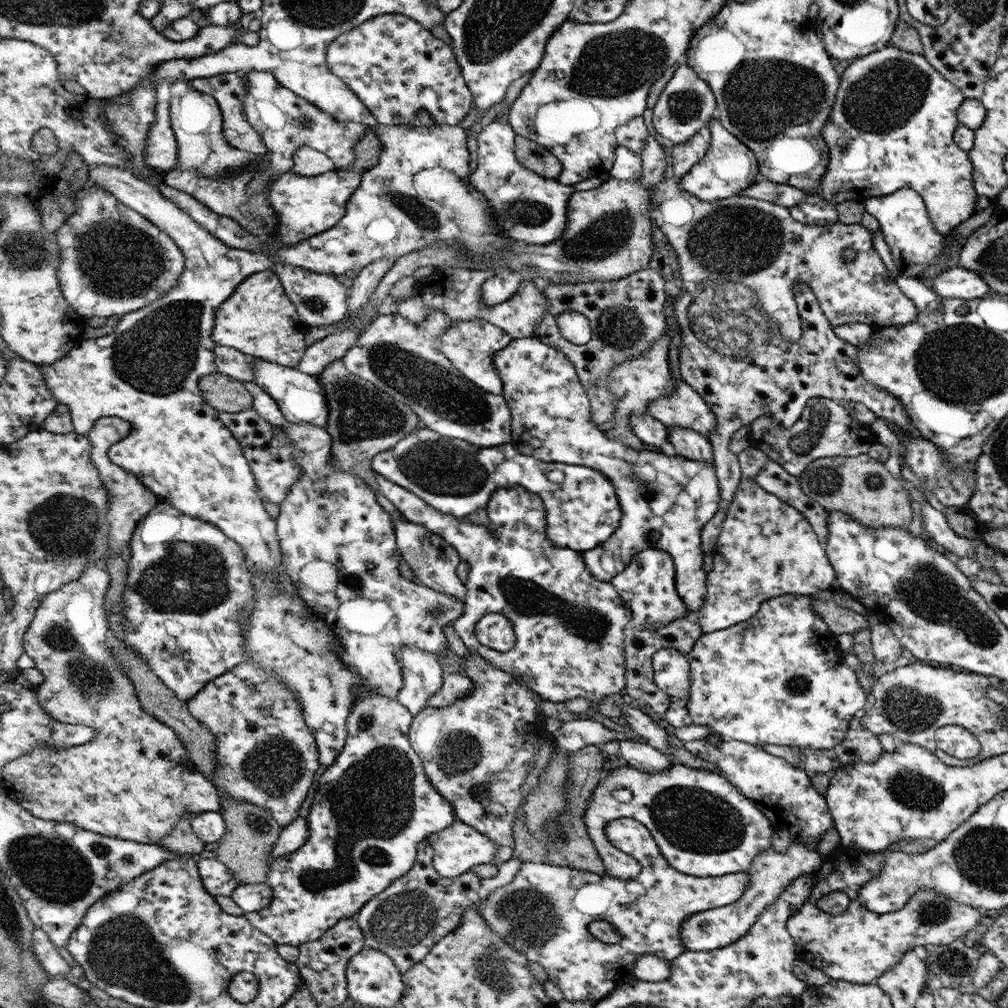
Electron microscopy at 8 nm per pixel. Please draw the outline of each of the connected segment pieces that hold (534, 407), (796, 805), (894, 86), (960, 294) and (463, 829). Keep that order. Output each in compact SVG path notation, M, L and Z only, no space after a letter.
M536 336L513 339L507 348L493 355L495 367L503 379L503 396L507 399L512 413L513 434L510 443L522 453L534 456L542 462L580 465L594 470L602 469L612 480L622 502L623 516L620 532L608 540L608 544L584 551L588 568L596 578L611 582L619 572L622 572L633 560L634 556L656 549L668 552L675 563L675 583L682 602L694 613L706 602L706 570L702 570L702 548L700 534L702 526L710 520L710 516L718 510L718 500L721 500L718 473L715 467L708 463L690 460L682 455L668 456L660 450L638 450L627 447L620 441L609 439L591 418L590 397L587 395L575 365L567 356L555 350L550 345L543 344Z
M706 739L688 741L685 746L694 756L716 765L722 772L722 777L732 782L740 793L754 801L771 818L774 831L786 830L790 834L792 844L807 846L809 842L822 838L834 825L827 799L811 784L811 775L790 765L786 760L739 740L724 739L718 748L714 748Z
M886 46L879 51L873 52L856 59L842 72L840 88L836 96L833 111L828 118L828 122L822 128L823 136L827 141L827 150L829 150L829 164L826 175L823 176L823 182L819 184L817 194L826 202L838 204L844 200L858 200L864 202L869 197L879 197L891 195L900 189L915 190L925 202L930 220L933 227L940 233L947 236L951 230L958 226L964 220L968 220L975 212L975 203L979 199L974 185L974 165L970 162L970 153L961 149L954 140L954 131L959 127L958 108L966 97L958 85L952 84L950 80L944 78L939 70L936 70L930 61L923 54L904 52L903 49L894 46Z
M959 266L936 276L932 289L940 297L951 297L954 300L976 300L991 294L990 286L979 273Z
M459 820L427 839L434 848L434 867L444 878L463 875L478 864L492 863L499 850L493 840Z

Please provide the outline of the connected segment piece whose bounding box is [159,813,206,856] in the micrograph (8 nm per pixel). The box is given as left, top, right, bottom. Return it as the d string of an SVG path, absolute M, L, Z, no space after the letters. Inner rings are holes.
M188 813L182 823L176 830L166 838L162 839L159 844L180 854L194 854L198 856L204 850L205 842L200 840L193 828L194 817L196 813Z

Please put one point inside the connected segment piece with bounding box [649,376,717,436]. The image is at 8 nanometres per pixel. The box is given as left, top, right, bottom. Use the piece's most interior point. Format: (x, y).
(686, 408)

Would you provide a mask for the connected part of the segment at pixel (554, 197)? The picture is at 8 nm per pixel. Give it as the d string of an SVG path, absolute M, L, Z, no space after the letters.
M498 119L481 127L480 132L477 133L479 144L477 166L475 171L468 176L468 181L487 197L488 204L491 205L491 212L495 212L495 224L497 224L499 230L503 230L505 236L510 236L515 242L521 242L522 244L545 245L554 243L566 234L568 220L565 215L566 205L571 194L576 191L592 190L599 187L604 178L596 177L583 180L580 184L568 185L555 178L549 179L540 176L518 163L514 155L514 142L516 142L514 137L516 135L515 129L510 124L503 124Z

